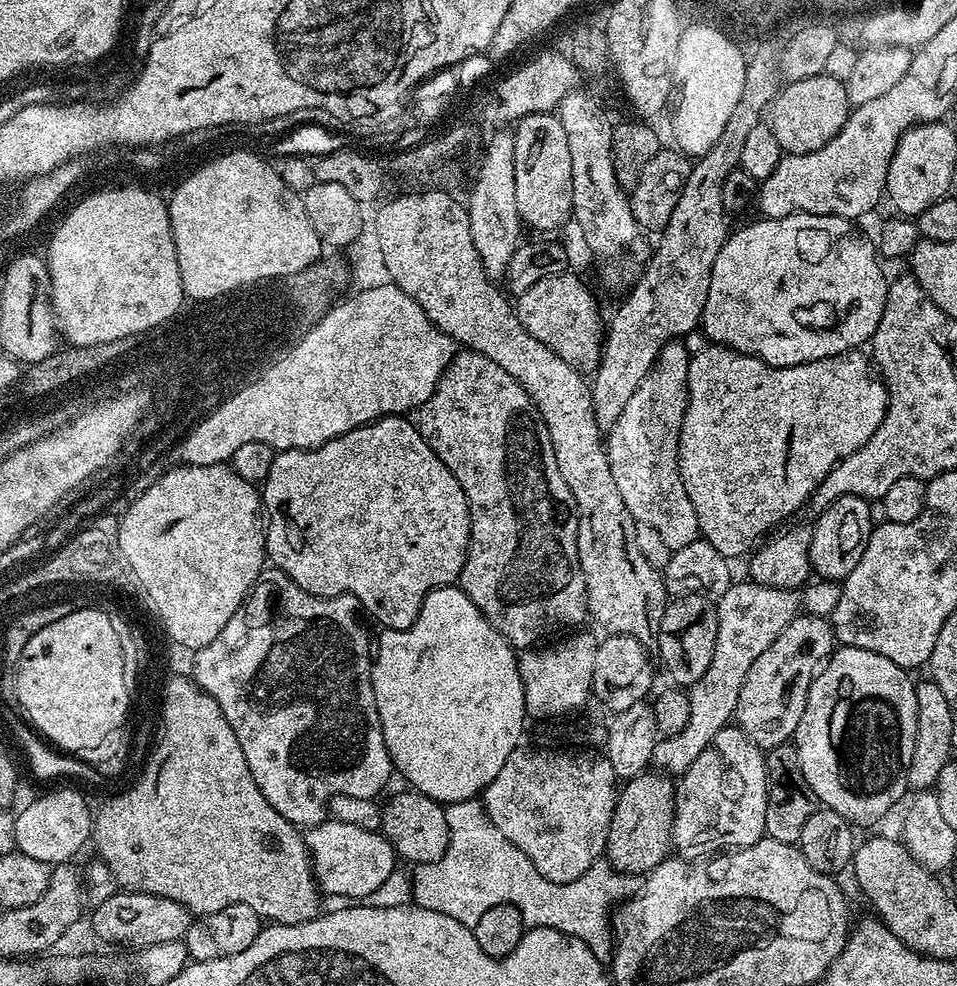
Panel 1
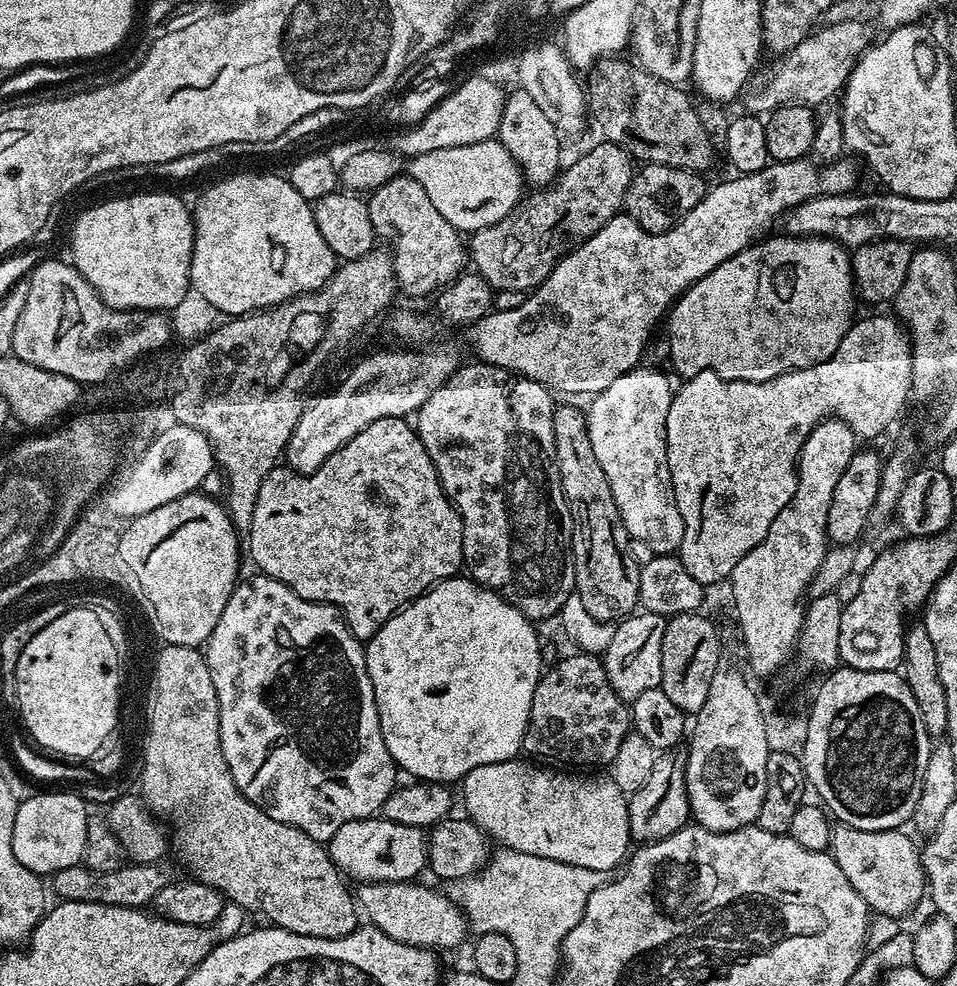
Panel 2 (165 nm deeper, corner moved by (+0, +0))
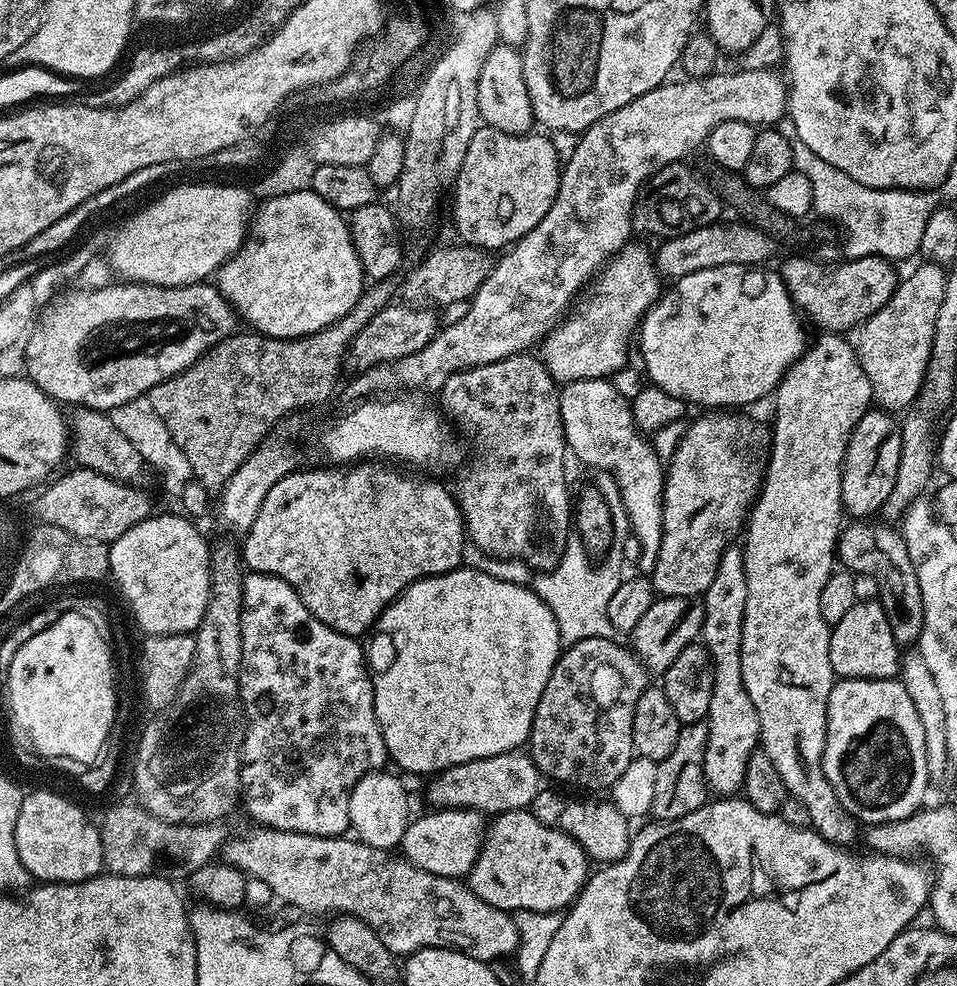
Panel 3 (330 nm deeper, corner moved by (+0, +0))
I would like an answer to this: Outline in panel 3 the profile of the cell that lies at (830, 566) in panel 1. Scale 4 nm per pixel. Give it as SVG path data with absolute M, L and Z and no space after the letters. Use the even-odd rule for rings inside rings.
M869 410L854 426L850 442L846 446L846 458L842 470L842 494L840 502L845 513L852 518L872 518L883 509L894 480L898 478L898 464L902 458L901 421L891 412Z

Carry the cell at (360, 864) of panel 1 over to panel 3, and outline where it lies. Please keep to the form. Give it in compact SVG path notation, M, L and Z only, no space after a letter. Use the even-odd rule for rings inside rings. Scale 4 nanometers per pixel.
M473 808L428 810L425 816L409 820L408 829L398 848L404 859L418 866L418 870L439 876L464 878L478 858L480 847L484 844L485 831L485 813L475 812Z

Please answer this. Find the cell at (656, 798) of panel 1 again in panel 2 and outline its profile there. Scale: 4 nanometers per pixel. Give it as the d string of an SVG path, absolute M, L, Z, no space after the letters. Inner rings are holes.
M677 746L663 749L656 757L654 770L650 770L650 778L646 778L645 784L628 796L628 817L633 841L661 840L689 823L690 813L686 794L687 761L687 747Z

